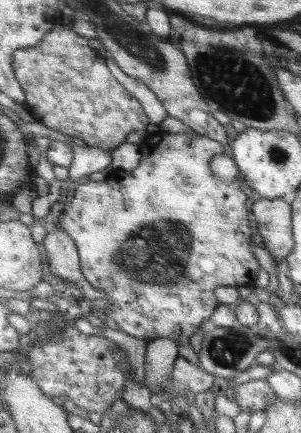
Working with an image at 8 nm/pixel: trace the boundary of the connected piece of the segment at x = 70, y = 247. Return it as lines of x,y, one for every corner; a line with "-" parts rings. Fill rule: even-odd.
48,221
48,234
44,237
44,248
48,256
50,272
54,276
74,284
86,301
106,299
106,293
94,289
85,279
81,271
80,256
77,246
68,236
68,232
62,231
58,225

